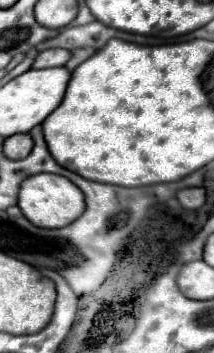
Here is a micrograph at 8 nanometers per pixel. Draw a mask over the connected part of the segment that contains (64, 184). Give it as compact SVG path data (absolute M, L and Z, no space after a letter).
M35 174L23 180L17 206L39 228L63 228L77 220L85 212L85 196L83 192L65 176L59 174Z

